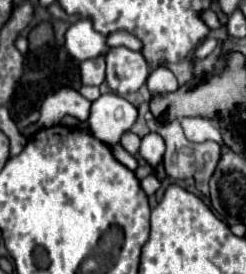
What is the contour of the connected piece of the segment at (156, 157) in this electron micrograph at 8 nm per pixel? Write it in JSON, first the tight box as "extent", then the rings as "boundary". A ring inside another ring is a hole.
{"extent":[140,133,164,167],"boundary":[[[148,133],[142,137],[142,145],[140,145],[140,155],[152,165],[156,167],[164,155],[164,139],[160,139],[160,135],[156,133]]]}

